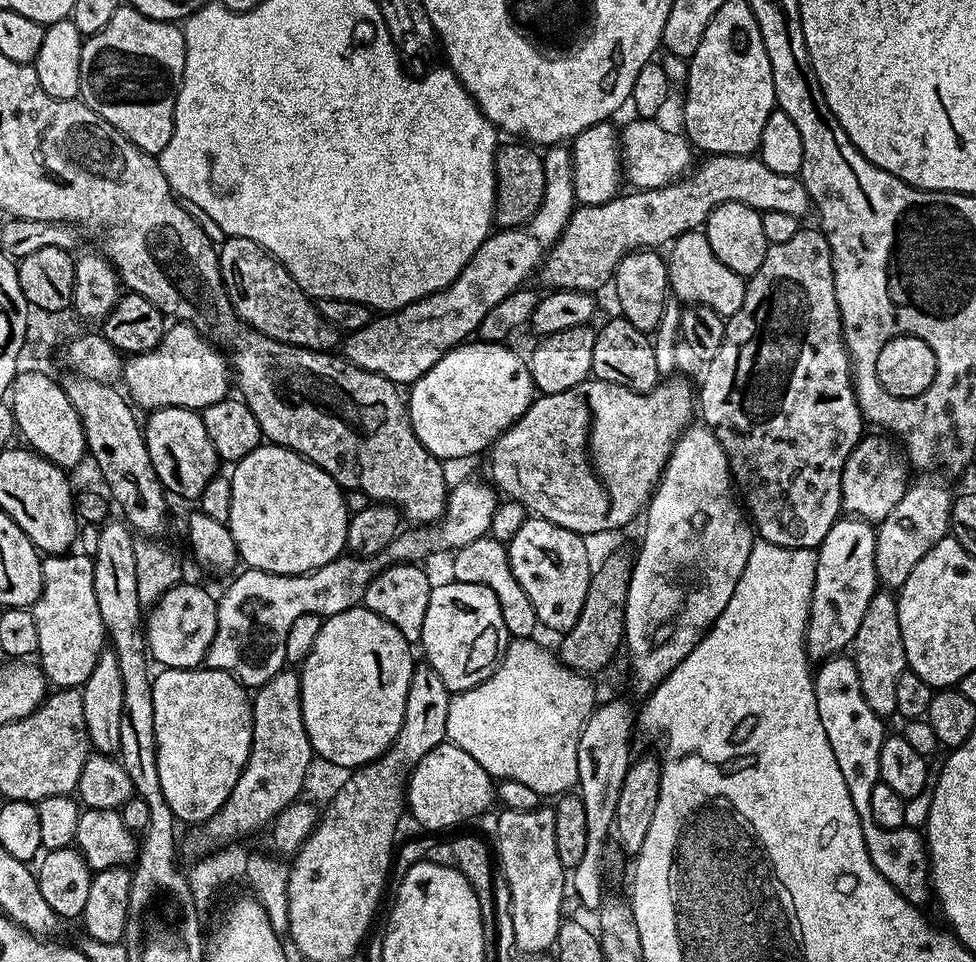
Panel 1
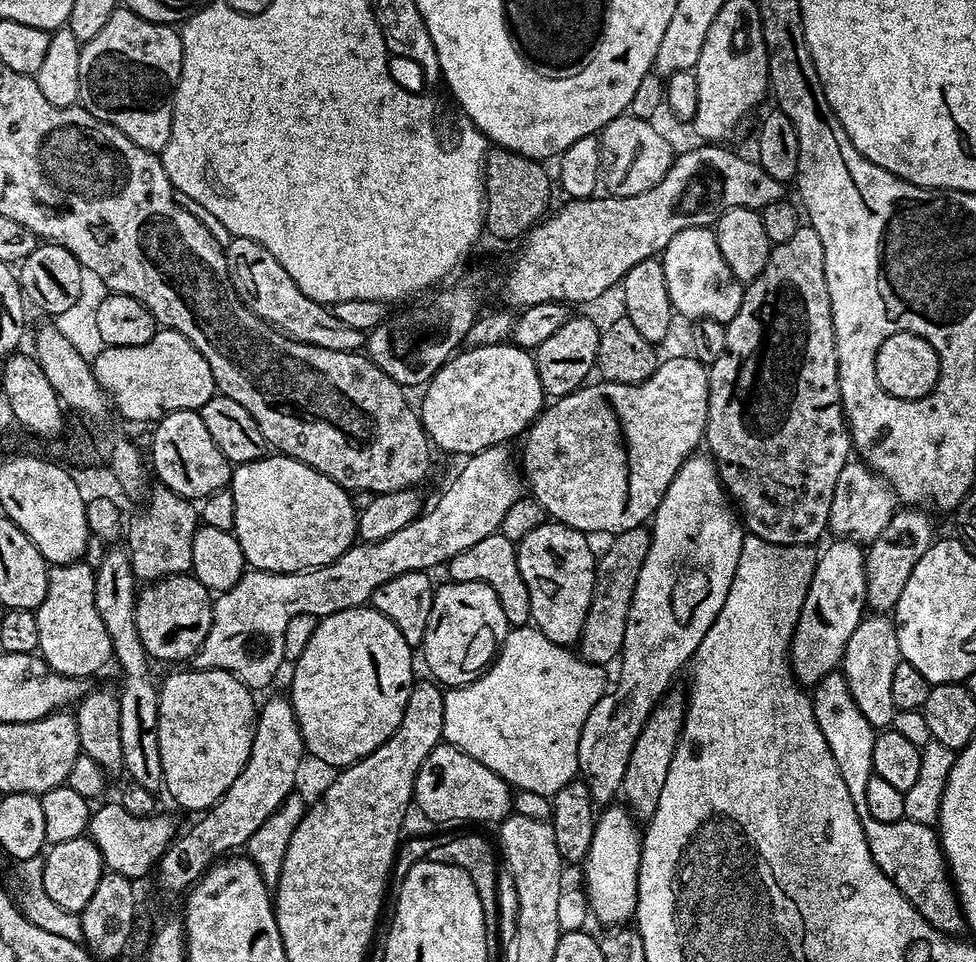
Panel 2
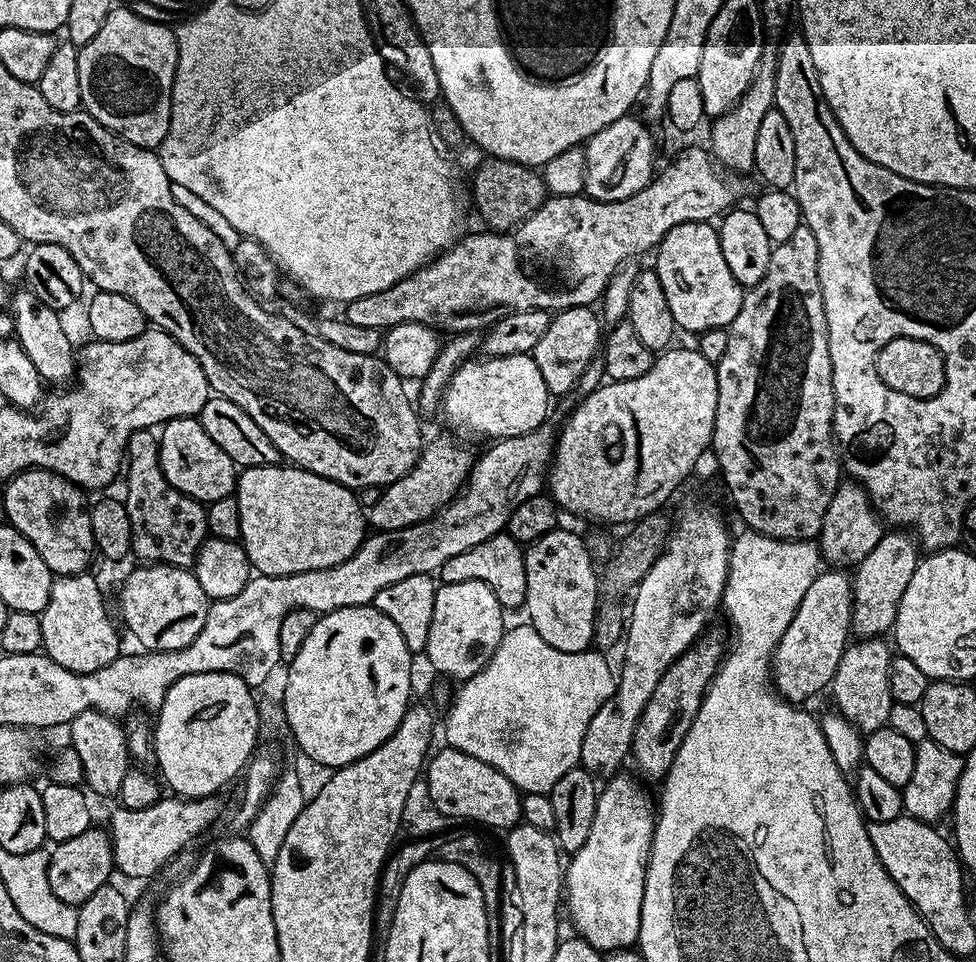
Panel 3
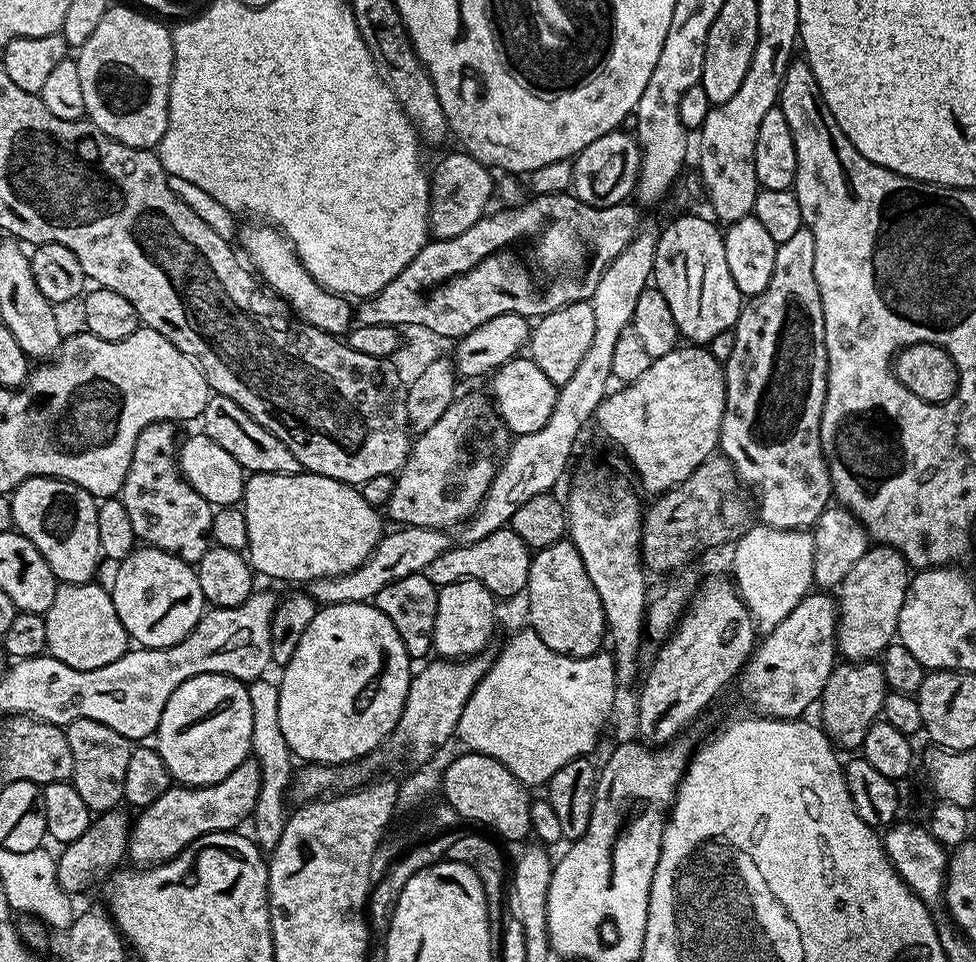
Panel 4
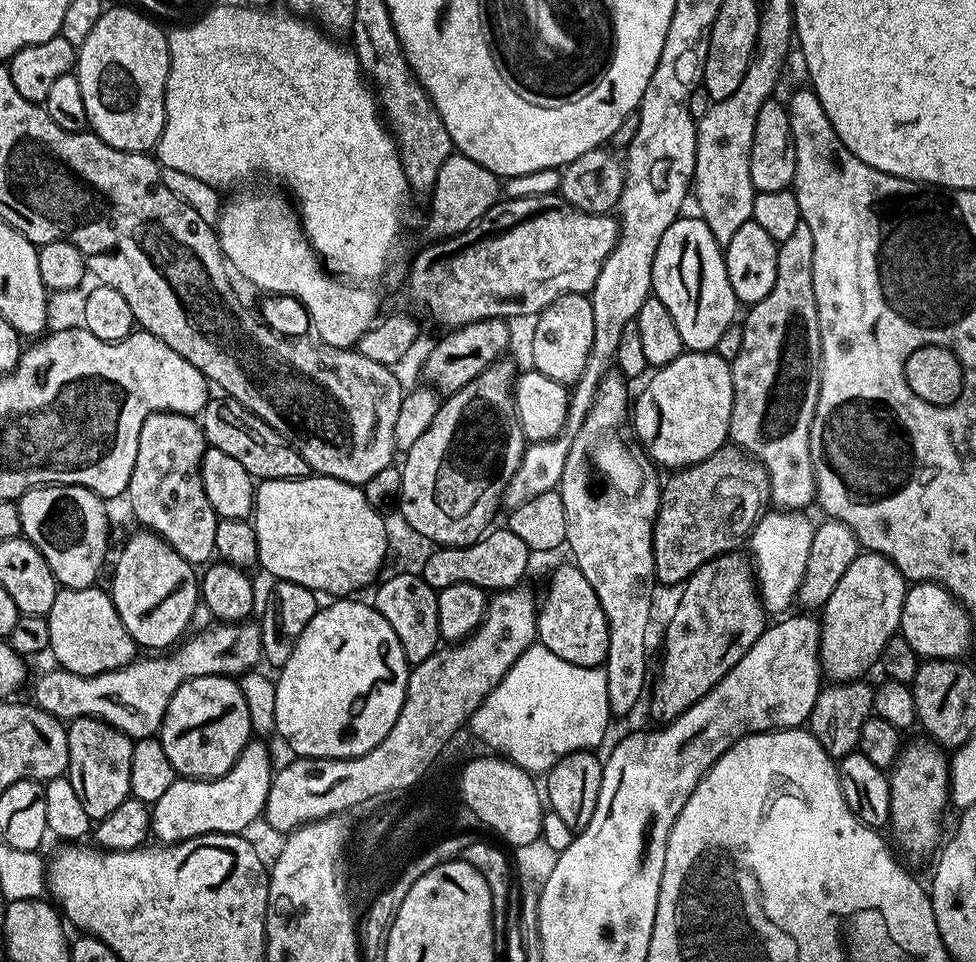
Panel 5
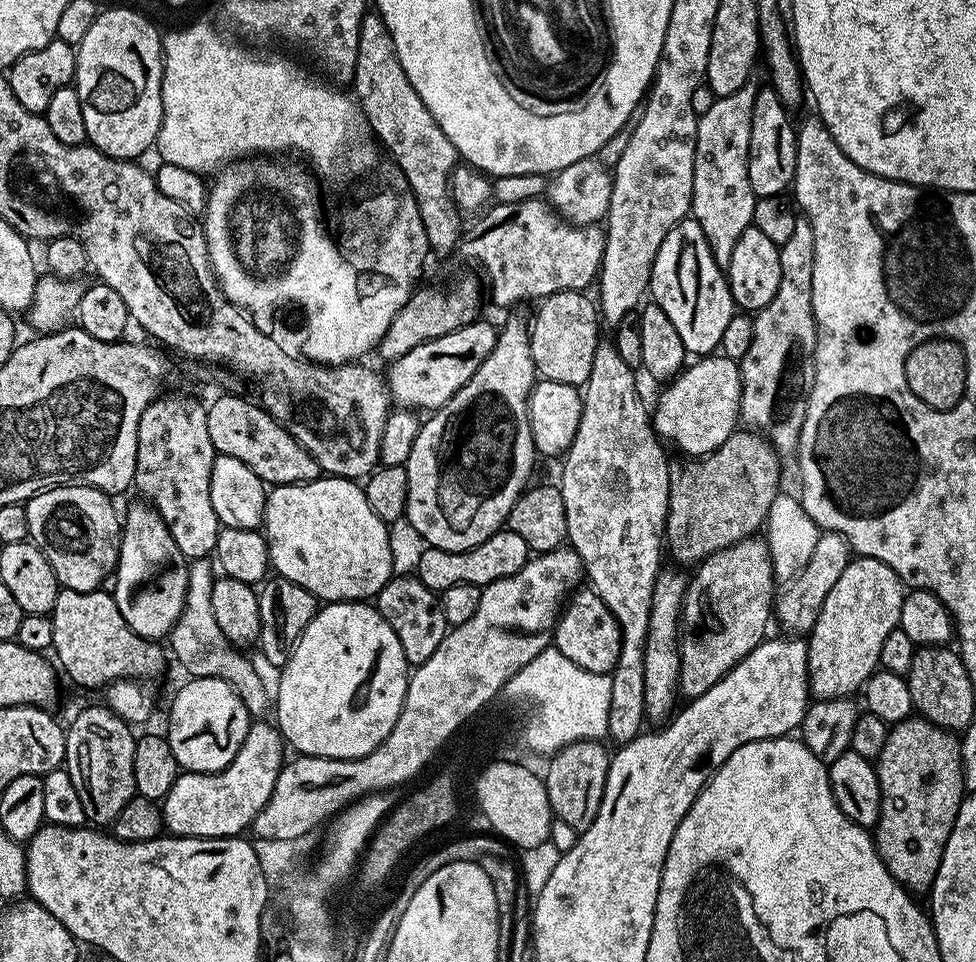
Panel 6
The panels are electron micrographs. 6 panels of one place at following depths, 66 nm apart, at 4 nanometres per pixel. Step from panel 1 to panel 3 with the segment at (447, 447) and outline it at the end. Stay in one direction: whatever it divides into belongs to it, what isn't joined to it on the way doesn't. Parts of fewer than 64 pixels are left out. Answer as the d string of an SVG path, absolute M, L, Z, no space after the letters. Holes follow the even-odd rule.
M531 355L471 358L449 379L444 392L442 415L456 428L472 436L489 436L489 441L530 434L545 423L550 393L542 382L542 370Z

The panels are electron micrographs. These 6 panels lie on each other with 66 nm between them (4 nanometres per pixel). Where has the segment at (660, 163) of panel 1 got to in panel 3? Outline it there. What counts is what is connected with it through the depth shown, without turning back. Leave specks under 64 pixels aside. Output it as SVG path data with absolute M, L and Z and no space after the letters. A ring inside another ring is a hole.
M629 114L618 118L587 140L584 148L586 170L583 195L598 202L622 202L622 198L638 194L653 180L652 163L656 160L656 144L652 141L651 130L634 117Z

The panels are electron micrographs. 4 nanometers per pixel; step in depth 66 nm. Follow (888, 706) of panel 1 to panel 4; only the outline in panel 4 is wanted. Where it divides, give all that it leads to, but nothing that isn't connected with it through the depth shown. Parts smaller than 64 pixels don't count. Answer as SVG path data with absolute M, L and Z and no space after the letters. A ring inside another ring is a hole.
M840 662L820 691L818 723L837 749L859 749L866 738L866 730L881 719L888 683L876 662Z

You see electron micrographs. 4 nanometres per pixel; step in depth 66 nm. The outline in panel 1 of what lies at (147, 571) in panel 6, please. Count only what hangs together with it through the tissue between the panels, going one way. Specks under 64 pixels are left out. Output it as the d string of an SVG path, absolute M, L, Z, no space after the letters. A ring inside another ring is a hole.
M181 582L166 590L156 604L146 612L143 633L147 639L147 653L153 661L165 668L198 668L205 663L210 642L218 626L216 606L218 600L196 584Z

